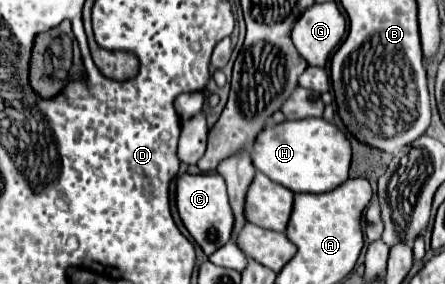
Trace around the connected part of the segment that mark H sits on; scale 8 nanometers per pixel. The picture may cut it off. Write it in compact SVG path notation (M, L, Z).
M299 119L299 121L283 121L273 125L271 129L263 129L259 139L253 145L253 165L257 171L265 173L271 181L281 183L293 193L327 193L349 179L349 163L351 163L351 143L343 131L339 131L333 123L325 119Z

